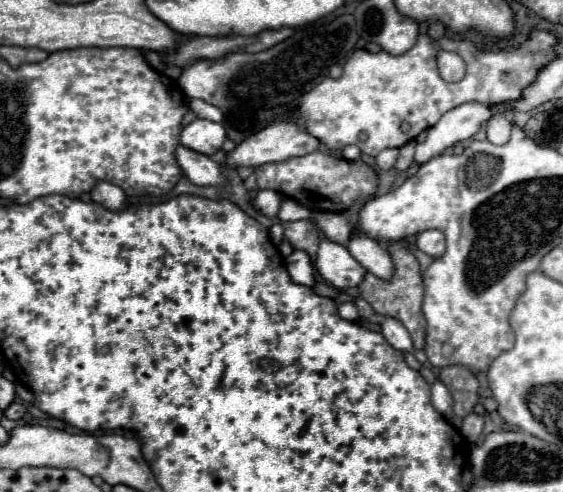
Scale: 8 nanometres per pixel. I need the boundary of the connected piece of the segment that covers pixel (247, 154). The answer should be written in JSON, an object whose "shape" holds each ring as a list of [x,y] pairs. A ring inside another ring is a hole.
{"shape":[[[275,121],[269,127],[261,129],[259,133],[253,133],[251,137],[247,137],[243,143],[239,143],[235,147],[235,151],[231,151],[227,155],[227,163],[231,167],[239,167],[239,165],[265,165],[265,163],[277,163],[277,161],[285,161],[289,157],[299,157],[299,155],[307,155],[313,153],[315,149],[319,149],[319,139],[315,139],[313,135],[309,135],[307,131],[303,131],[297,123],[293,121]]]}

